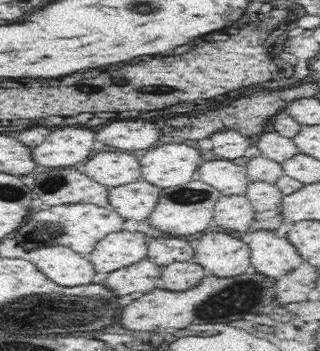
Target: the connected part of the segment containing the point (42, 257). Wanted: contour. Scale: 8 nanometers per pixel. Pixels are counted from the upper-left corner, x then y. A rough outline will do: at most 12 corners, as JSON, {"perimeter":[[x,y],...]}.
{"perimeter":[[64,244],[31,250],[28,259],[53,282],[105,283],[107,272]]}

